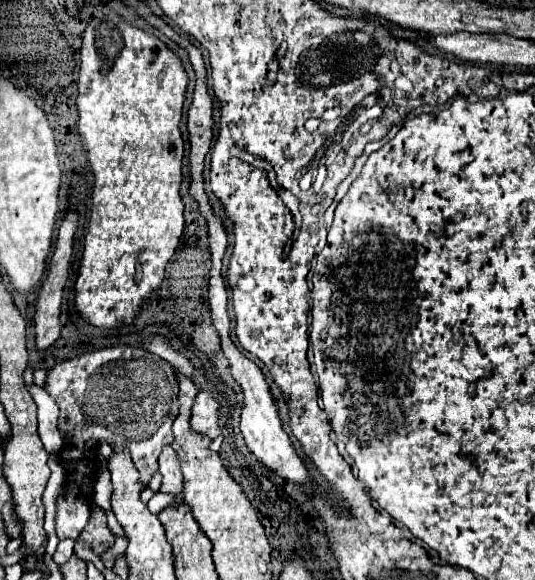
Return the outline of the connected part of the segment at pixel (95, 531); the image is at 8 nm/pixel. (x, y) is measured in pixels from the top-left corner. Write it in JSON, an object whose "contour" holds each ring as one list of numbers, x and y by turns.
{"contour":[[93,510,93,514,89,518,89,524,81,532,79,540,87,542,91,546,91,550,97,555,101,555,101,552,109,544,113,544,113,534,111,534,111,530,107,526,107,518,105,518,103,510]]}

